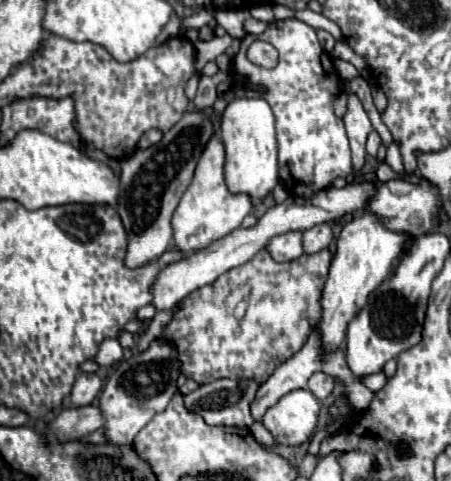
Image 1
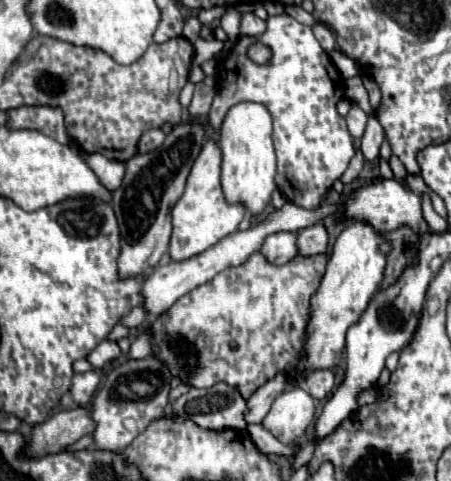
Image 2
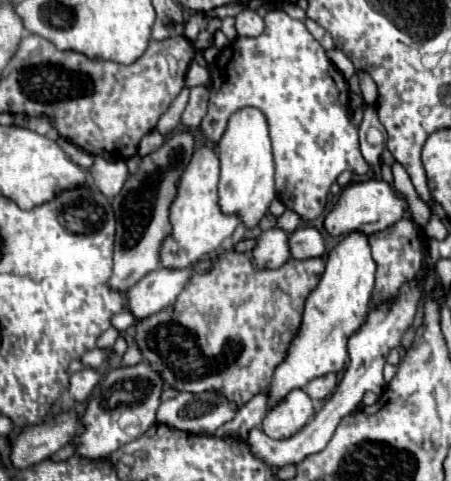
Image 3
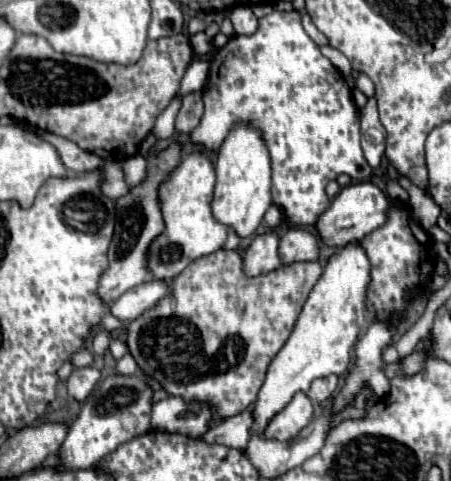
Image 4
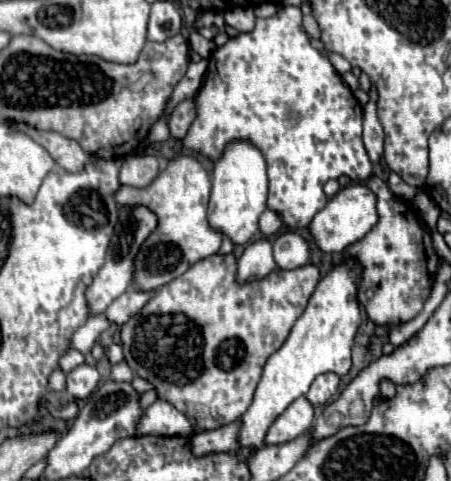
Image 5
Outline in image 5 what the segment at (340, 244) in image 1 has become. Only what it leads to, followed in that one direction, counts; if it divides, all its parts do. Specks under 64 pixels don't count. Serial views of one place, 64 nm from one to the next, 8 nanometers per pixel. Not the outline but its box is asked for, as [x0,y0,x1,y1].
[234,260,362,462]

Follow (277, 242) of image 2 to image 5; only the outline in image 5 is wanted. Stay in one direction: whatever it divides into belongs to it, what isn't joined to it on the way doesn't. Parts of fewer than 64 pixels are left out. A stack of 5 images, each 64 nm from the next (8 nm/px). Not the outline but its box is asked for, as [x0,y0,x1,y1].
[236,238,276,284]

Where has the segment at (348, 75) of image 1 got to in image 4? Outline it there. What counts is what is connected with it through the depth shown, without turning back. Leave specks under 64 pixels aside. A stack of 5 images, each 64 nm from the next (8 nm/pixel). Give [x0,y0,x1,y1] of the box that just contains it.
[320,46,352,76]

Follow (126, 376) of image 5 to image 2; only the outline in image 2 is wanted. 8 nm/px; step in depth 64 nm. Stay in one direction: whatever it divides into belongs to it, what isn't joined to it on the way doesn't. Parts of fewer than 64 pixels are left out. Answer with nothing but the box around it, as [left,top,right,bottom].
[128,332,150,360]

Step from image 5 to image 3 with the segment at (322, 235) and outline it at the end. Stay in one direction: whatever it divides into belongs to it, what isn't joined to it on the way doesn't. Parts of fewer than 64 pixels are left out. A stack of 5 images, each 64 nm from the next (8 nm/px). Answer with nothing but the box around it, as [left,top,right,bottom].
[324,180,410,236]

